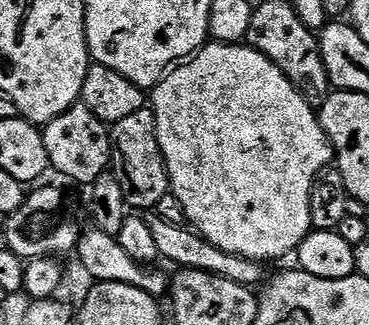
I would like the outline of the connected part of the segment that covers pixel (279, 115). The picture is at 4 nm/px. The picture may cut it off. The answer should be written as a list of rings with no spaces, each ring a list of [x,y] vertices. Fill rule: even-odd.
[[[219,41],[205,43],[191,59],[173,66],[168,74],[151,88],[150,106],[156,114],[158,145],[164,154],[164,164],[168,167],[170,193],[184,210],[185,220],[206,242],[242,259],[265,261],[264,259],[280,259],[283,255],[291,256],[300,242],[308,236],[309,231],[313,230],[311,201],[313,188],[318,183],[316,174],[327,163],[333,162],[334,152],[332,143],[320,124],[317,108],[308,103],[311,103],[309,96],[299,91],[288,80],[288,75],[282,73],[282,69],[278,69],[278,65],[274,65],[274,61],[270,61],[261,51],[255,51],[247,45],[229,45]]]

